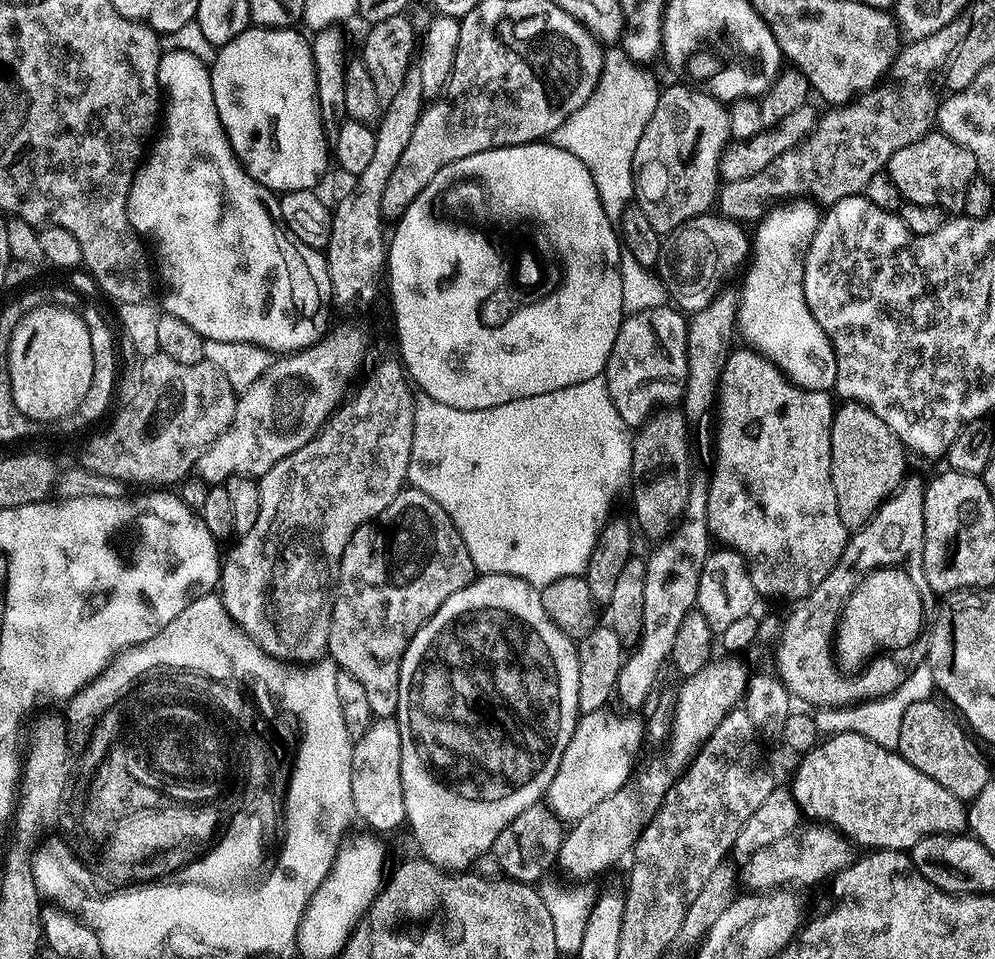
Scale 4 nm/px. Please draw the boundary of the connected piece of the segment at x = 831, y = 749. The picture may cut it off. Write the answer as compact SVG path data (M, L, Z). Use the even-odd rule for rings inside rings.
M862 734L829 735L811 752L803 753L801 760L790 783L801 813L809 821L823 822L843 832L853 845L865 844L868 850L910 850L927 836L950 836L968 828L965 801L910 766L899 751L878 746Z

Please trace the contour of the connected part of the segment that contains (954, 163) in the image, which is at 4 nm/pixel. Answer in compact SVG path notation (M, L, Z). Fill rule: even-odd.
M939 130L929 131L918 142L910 142L910 146L902 146L888 159L886 170L907 203L938 206L949 214L963 213L966 186L978 176L974 154Z

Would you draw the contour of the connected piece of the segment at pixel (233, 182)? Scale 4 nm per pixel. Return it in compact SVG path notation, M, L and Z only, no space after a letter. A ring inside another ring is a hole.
M186 50L165 51L158 62L158 78L166 97L162 131L155 137L146 159L136 169L126 202L126 214L135 232L156 243L154 260L158 265L158 276L168 287L163 311L173 312L182 318L182 322L194 326L205 340L250 342L269 348L273 354L291 354L312 347L330 332L328 319L332 316L334 297L327 259L317 249L300 243L289 233L286 222L280 219L277 193L250 178L240 165L220 125L218 106L214 106L209 65ZM284 252L296 252L298 279L310 279L312 268L316 268L312 280L296 284L296 276Z

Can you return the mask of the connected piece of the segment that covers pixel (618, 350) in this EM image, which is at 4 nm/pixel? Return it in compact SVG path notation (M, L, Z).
M672 306L625 315L602 375L608 381L610 402L629 429L639 428L657 408L675 405L683 397L688 373L687 333L688 320Z

